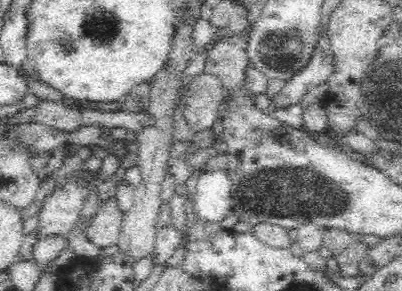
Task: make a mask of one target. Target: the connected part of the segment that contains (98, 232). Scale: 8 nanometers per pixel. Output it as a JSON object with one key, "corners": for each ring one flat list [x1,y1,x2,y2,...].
{"corners":[[111,198,101,209,97,210,97,215,85,230,85,235,99,248,117,244,121,233,122,219,123,215,115,208]]}

